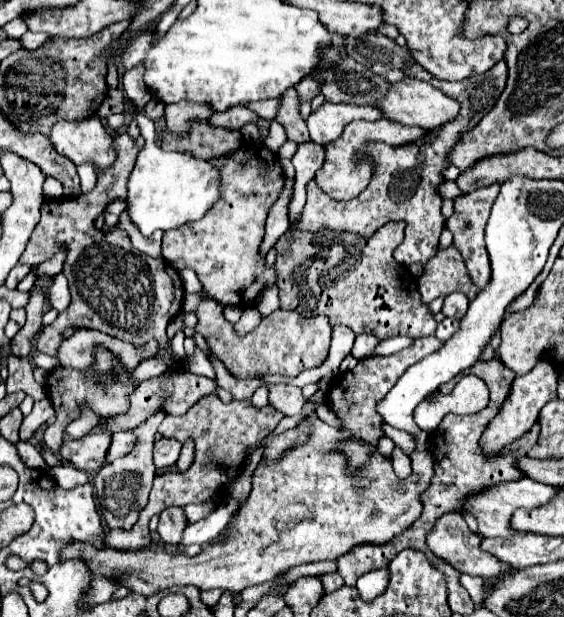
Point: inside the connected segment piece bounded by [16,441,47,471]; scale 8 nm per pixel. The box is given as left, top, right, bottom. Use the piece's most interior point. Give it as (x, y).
(28, 453)

